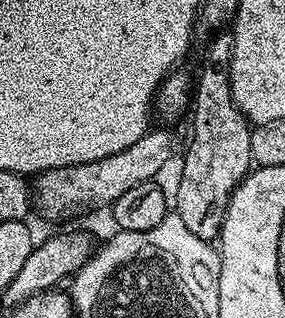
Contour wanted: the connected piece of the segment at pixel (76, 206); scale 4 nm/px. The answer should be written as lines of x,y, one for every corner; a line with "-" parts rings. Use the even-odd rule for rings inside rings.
150,129
135,145
123,149
114,155
103,157
74,167
60,167
40,172
32,184
33,201
36,210
41,210
49,219
65,219
68,215
77,215
80,211
89,211
92,207
108,208
127,189
149,180
156,180
161,166
173,155
173,139
165,131

